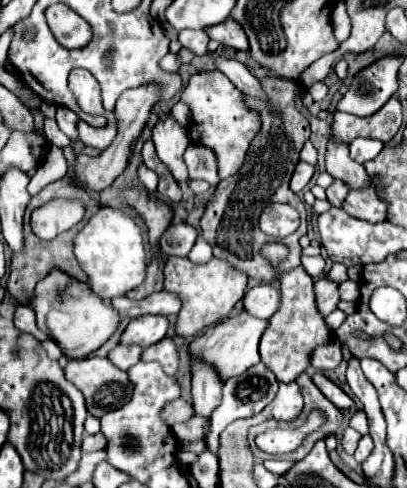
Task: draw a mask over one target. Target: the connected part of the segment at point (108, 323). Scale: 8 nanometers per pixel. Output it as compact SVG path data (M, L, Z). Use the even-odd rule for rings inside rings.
M53 271L37 283L33 311L37 313L37 327L41 331L47 329L49 337L69 359L83 359L97 351L115 333L121 319L109 303L89 289L87 283L79 283L61 271Z

